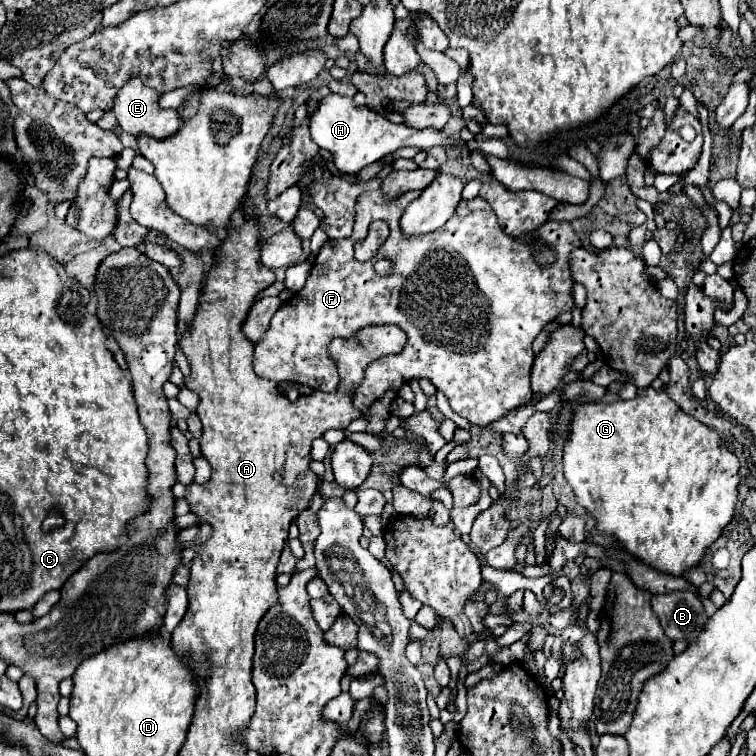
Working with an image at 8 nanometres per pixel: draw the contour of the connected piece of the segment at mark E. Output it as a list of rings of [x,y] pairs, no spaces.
[[[132,78],[118,92],[114,102],[114,116],[120,128],[132,136],[148,134],[156,140],[176,134],[182,126],[176,110],[158,108],[160,94],[152,88],[146,88],[140,78]]]

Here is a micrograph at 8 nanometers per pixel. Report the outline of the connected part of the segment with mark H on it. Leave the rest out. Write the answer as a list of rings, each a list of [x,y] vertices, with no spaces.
[[[328,94],[320,100],[318,108],[310,114],[310,134],[312,140],[328,150],[332,154],[332,162],[340,172],[346,174],[356,174],[364,166],[378,162],[386,154],[394,152],[396,148],[402,146],[416,146],[416,148],[430,148],[430,146],[446,146],[450,144],[448,138],[444,138],[442,132],[436,130],[416,130],[408,128],[404,124],[394,124],[386,120],[384,116],[378,116],[378,112],[366,108],[366,106],[356,106],[352,98],[342,96],[342,94]]]

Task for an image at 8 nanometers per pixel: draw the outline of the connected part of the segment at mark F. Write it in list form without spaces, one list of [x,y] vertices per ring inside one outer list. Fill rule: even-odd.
[[[372,190],[360,194],[356,202],[356,224],[354,236],[346,240],[328,240],[310,270],[306,286],[296,292],[290,300],[286,300],[276,314],[272,316],[270,328],[264,334],[262,342],[256,346],[254,354],[254,370],[258,376],[280,382],[294,382],[310,386],[312,390],[334,392],[338,384],[336,364],[328,358],[328,342],[336,336],[354,338],[366,326],[380,324],[396,324],[408,334],[408,342],[400,354],[388,354],[384,358],[376,358],[366,368],[366,376],[354,394],[354,406],[362,410],[368,418],[366,432],[382,434],[384,420],[390,414],[390,404],[394,394],[412,378],[428,378],[434,386],[448,396],[450,408],[468,418],[476,426],[488,426],[512,410],[526,406],[530,398],[530,368],[534,362],[532,342],[534,338],[554,322],[562,312],[572,310],[572,276],[568,268],[568,254],[580,246],[580,238],[574,234],[568,222],[544,222],[538,228],[536,242],[540,246],[552,248],[556,252],[556,262],[552,266],[542,268],[532,256],[532,244],[528,240],[512,238],[500,230],[496,214],[488,206],[486,200],[476,196],[474,200],[460,200],[454,216],[446,222],[444,228],[424,234],[404,238],[400,232],[399,221],[406,206],[421,194],[419,190],[411,190],[400,194],[398,198],[386,196],[382,190]],[[374,220],[386,220],[390,226],[388,240],[378,248],[378,252],[368,262],[358,262],[354,258],[354,242],[366,238],[368,226]],[[380,258],[392,258],[394,270],[390,276],[378,276],[374,264]]]

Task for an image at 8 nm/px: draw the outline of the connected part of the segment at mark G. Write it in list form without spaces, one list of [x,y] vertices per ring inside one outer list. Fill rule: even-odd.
[[[644,388],[638,390],[638,396],[634,400],[614,400],[614,402],[588,402],[580,404],[574,408],[574,420],[570,428],[570,438],[564,446],[564,478],[574,490],[576,502],[586,508],[586,514],[596,522],[596,530],[602,536],[612,536],[616,538],[622,548],[634,556],[638,562],[658,570],[658,572],[668,572],[672,576],[682,576],[686,570],[698,566],[698,562],[704,558],[706,550],[722,536],[724,528],[732,522],[734,512],[736,512],[736,502],[738,502],[738,470],[740,462],[738,458],[726,448],[726,444],[720,440],[720,436],[698,422],[694,416],[684,414],[664,390],[656,392],[654,388]]]

